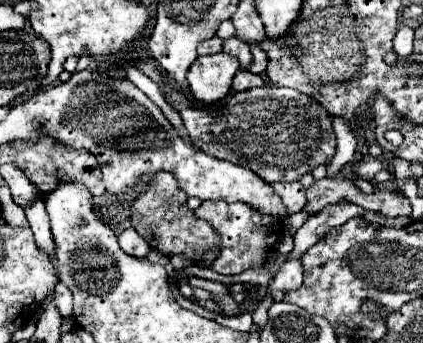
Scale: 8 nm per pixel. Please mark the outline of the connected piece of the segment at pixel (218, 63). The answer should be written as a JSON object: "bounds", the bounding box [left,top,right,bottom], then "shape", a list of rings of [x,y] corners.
{"bounds":[187,53,239,103],"shape":[[[215,53],[207,57],[197,57],[193,67],[189,67],[187,81],[189,89],[199,103],[217,103],[231,93],[231,81],[239,65],[235,57],[227,53]]]}

